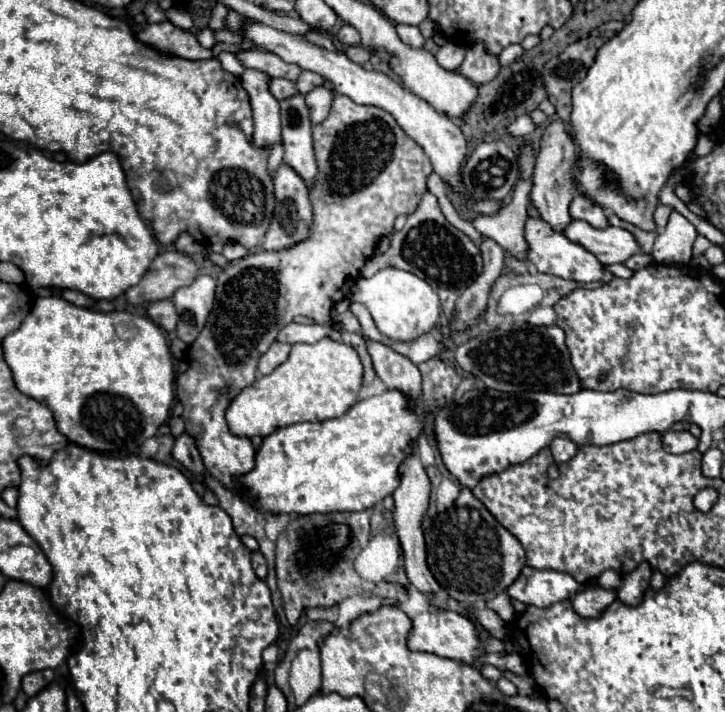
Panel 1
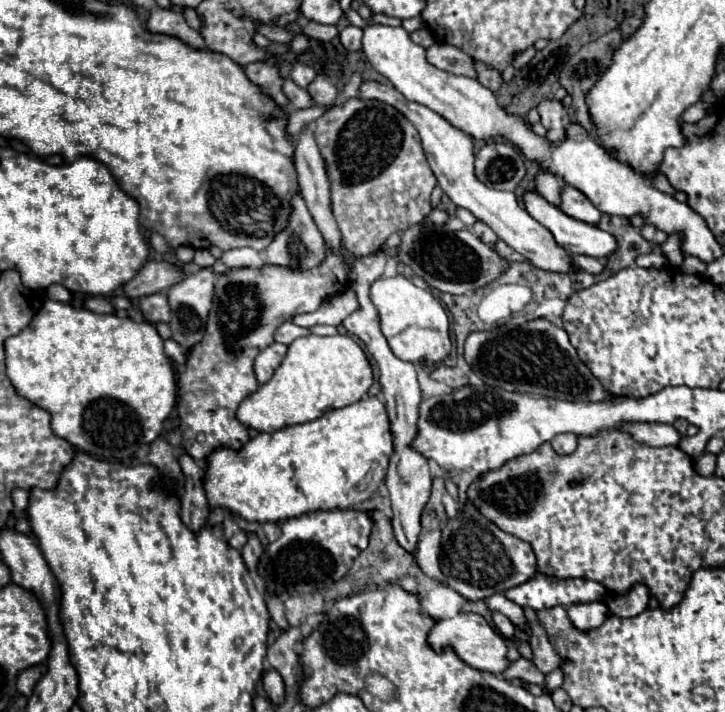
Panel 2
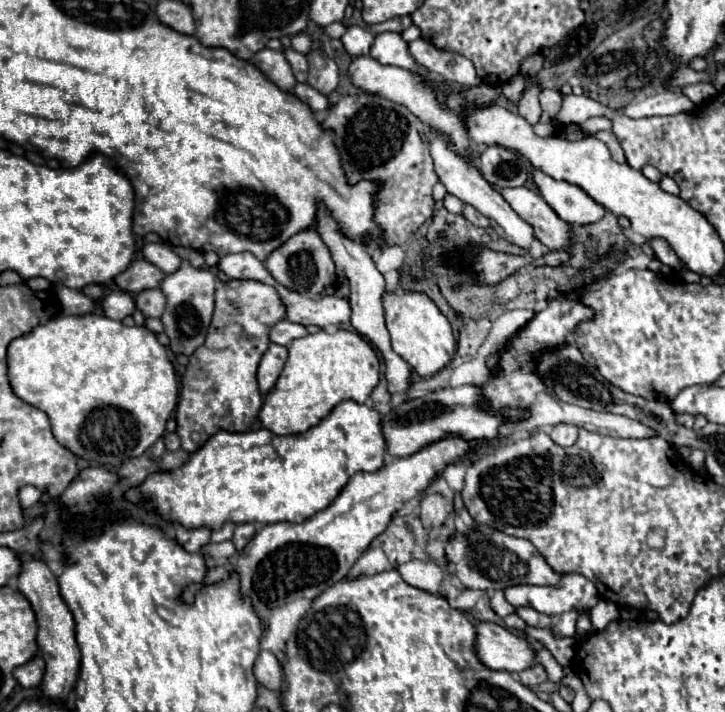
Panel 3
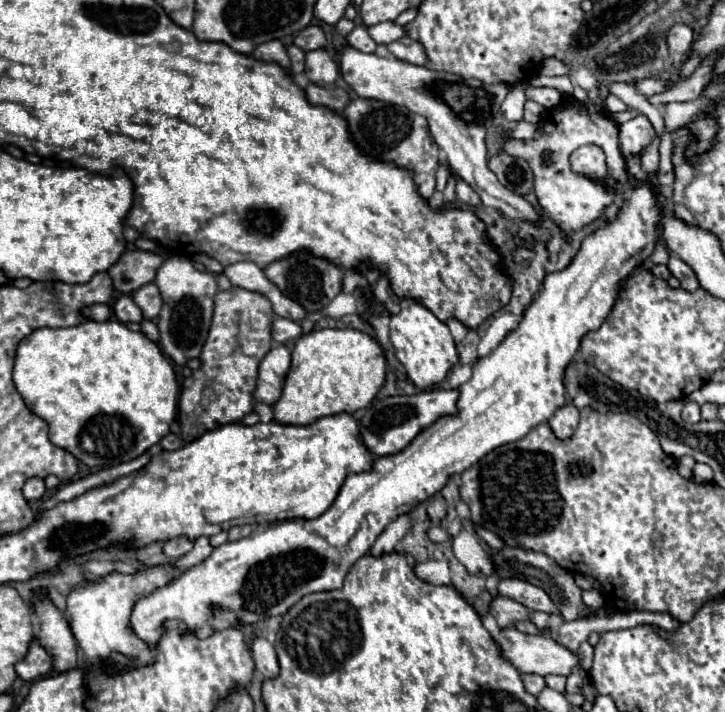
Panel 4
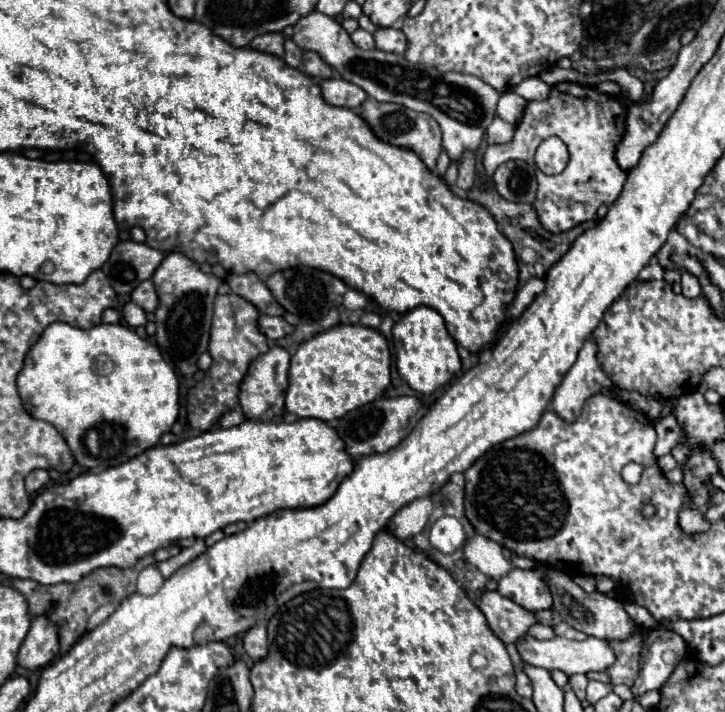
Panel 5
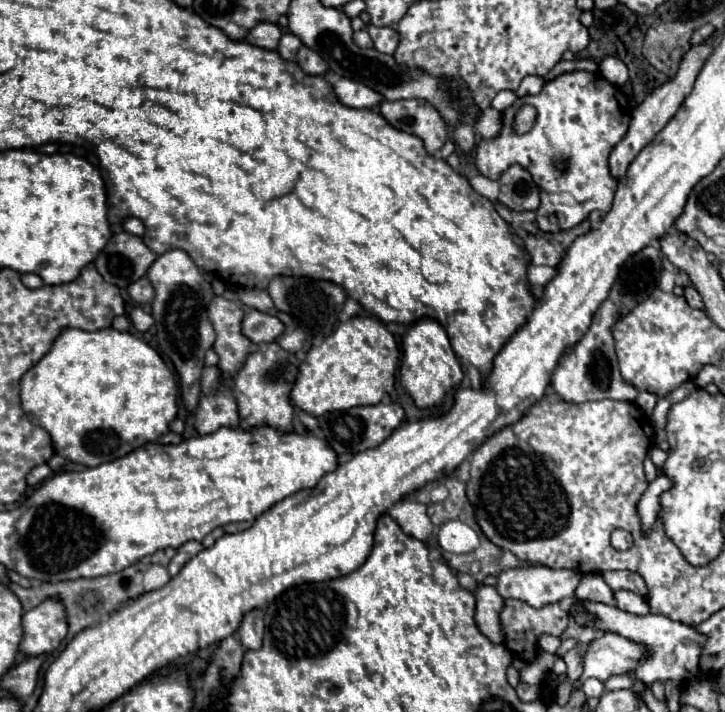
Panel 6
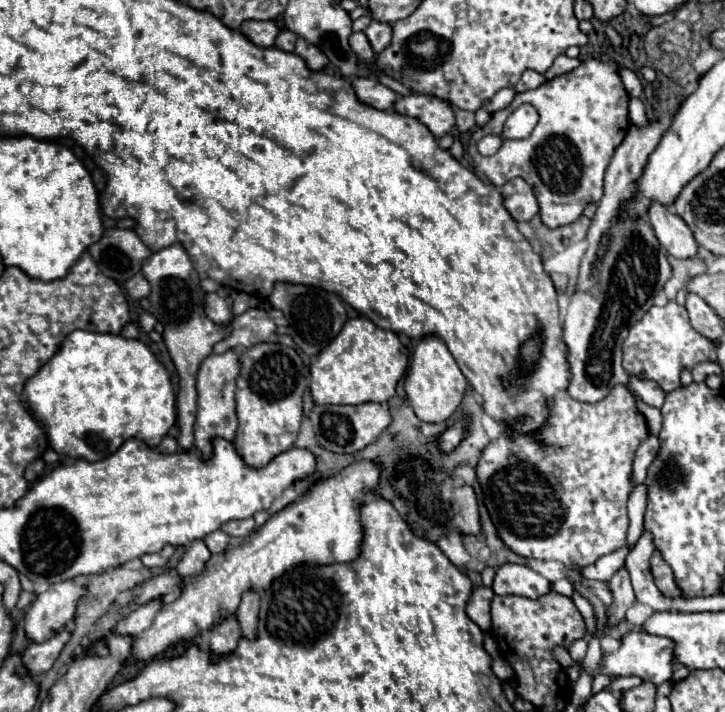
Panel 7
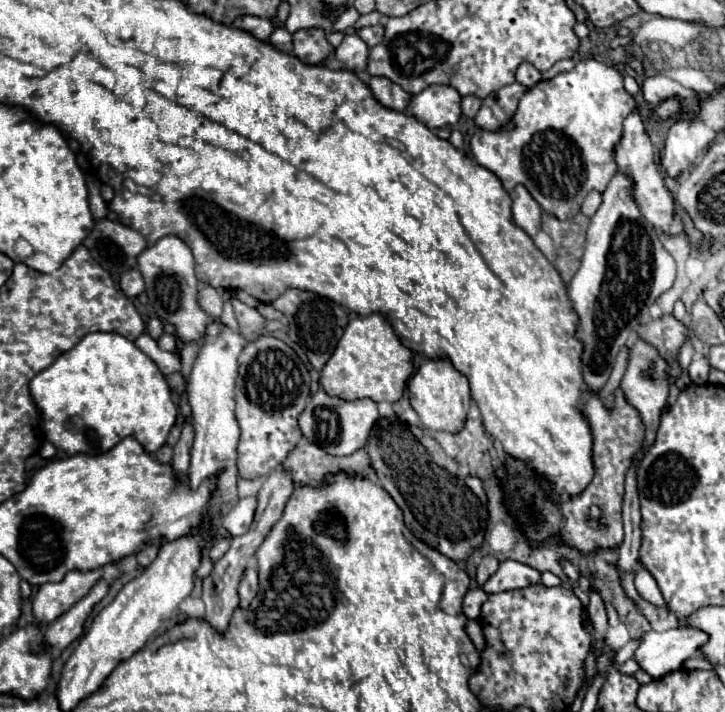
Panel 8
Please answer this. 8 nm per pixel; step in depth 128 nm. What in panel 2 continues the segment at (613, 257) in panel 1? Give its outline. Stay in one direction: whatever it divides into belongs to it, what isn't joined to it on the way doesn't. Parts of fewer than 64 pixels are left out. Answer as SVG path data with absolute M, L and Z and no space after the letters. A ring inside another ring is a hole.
M534 192L524 194L524 202L526 202L528 214L530 214L532 218L536 218L542 226L546 226L546 228L554 234L556 242L558 242L560 246L564 246L568 252L572 252L572 254L584 254L584 256L592 256L592 258L604 260L604 258L612 256L612 254L618 250L618 242L616 242L616 238L614 238L612 234L600 230L598 226L580 222L580 220L576 220L576 218L564 214L560 208L556 208L556 206L552 206L552 204L548 204L548 202L544 202L544 198L540 198L538 194L534 194Z

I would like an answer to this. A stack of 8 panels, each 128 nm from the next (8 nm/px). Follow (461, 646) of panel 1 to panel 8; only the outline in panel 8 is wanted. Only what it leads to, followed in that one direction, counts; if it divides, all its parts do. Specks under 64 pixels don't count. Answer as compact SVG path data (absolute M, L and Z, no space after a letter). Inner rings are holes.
M672 628L666 632L650 630L640 640L642 644L634 652L634 660L648 676L658 680L680 670L682 662L696 654L708 636L696 628Z

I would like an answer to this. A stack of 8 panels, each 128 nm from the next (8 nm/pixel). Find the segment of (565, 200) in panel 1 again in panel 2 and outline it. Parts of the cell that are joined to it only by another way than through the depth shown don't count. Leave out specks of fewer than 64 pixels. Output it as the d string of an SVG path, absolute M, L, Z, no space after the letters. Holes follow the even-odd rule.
M544 100L538 106L538 112L542 116L542 126L548 130L546 140L552 144L560 144L566 140L566 128L570 124L570 116L562 102L558 100ZM540 170L536 174L536 194L540 194L544 200L548 200L552 206L560 206L560 194L566 186L566 182L548 170Z

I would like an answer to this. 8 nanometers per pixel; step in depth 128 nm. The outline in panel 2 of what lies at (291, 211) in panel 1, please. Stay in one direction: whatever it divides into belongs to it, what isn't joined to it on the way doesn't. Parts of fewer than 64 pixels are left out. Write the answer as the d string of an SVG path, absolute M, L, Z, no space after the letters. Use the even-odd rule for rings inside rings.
M294 194L290 202L292 202L292 214L290 214L284 230L280 230L280 234L276 234L274 240L270 242L270 246L266 248L266 262L288 266L288 268L312 268L324 260L324 238L322 238L320 230L316 228L302 196Z

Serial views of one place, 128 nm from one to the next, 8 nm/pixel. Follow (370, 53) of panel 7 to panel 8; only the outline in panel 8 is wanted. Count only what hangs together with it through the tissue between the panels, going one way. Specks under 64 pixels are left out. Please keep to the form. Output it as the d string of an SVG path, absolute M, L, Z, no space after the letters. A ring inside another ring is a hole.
M358 34L346 36L336 48L336 58L346 64L348 70L366 70L368 64L368 46Z

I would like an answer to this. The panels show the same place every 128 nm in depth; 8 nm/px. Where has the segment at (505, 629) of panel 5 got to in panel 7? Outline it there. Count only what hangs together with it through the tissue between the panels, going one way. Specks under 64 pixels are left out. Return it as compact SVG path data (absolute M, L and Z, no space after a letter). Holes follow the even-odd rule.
M480 586L472 592L468 606L466 606L466 614L472 622L476 622L484 632L490 632L492 628L492 620L490 620L490 602L494 598L494 592L486 586Z

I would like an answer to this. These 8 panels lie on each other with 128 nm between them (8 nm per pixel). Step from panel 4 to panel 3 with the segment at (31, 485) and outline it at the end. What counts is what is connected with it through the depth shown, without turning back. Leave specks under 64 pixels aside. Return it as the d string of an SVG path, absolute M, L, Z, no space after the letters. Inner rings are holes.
M22 486L18 490L18 498L20 498L22 508L30 508L32 504L36 504L40 500L40 496L42 496L42 492L38 488L34 488L34 486Z

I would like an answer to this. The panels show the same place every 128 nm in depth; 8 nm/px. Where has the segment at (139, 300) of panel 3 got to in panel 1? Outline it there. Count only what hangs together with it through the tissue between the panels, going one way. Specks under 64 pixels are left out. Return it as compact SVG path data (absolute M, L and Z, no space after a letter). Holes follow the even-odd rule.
M158 300L158 302L152 302L148 306L148 316L160 326L164 328L166 332L172 332L176 328L176 322L178 322L178 314L176 314L176 308L172 304L172 300Z

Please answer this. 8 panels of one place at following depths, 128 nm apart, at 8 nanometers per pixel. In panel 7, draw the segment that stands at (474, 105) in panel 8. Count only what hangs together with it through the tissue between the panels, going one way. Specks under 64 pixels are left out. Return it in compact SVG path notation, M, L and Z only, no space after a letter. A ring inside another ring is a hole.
M454 108L454 118L456 118L456 128L458 128L460 132L470 132L470 130L476 126L476 124L474 124L474 112Z

